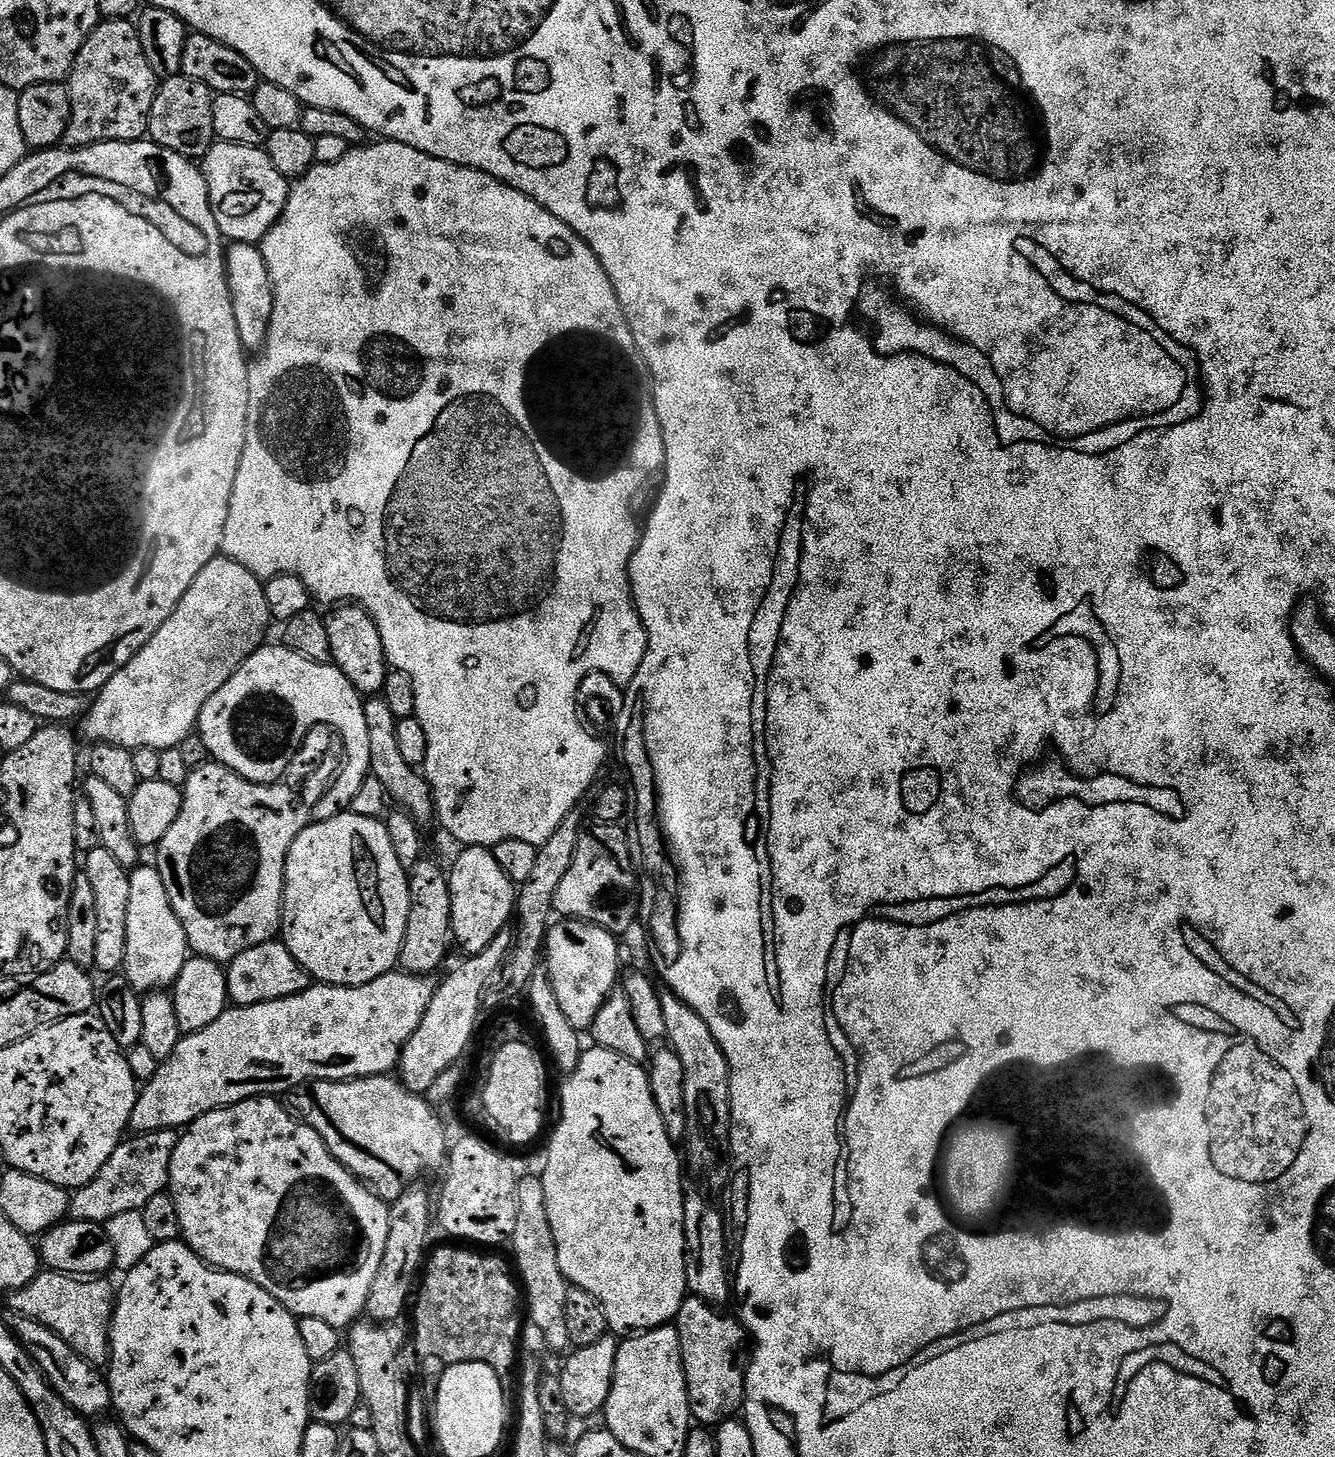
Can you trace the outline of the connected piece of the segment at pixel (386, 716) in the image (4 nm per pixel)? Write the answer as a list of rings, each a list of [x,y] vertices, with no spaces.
[[[368,698],[364,700],[366,710],[366,727],[370,733],[370,762],[372,763],[371,775],[376,776],[386,786],[389,797],[396,800],[401,809],[420,826],[426,825],[434,816],[434,805],[432,803],[432,791],[427,781],[417,769],[410,767],[402,759],[398,751],[398,740],[396,734],[396,722],[394,714],[390,714],[390,706],[386,706],[383,698]]]

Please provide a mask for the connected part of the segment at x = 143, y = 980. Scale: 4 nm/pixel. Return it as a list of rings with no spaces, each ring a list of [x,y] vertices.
[[[137,866],[129,871],[130,903],[126,909],[126,958],[122,975],[137,993],[147,994],[171,989],[182,966],[190,958],[186,930],[170,906],[170,894],[162,883],[162,874],[154,866]]]

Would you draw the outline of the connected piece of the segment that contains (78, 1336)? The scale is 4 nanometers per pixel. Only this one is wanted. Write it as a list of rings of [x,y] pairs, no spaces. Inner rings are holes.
[[[41,1270],[26,1286],[11,1293],[7,1300],[16,1316],[25,1316],[27,1320],[54,1330],[54,1334],[58,1334],[58,1338],[62,1338],[62,1342],[66,1342],[66,1346],[73,1348],[83,1360],[104,1366],[110,1359],[108,1330],[112,1326],[114,1307],[114,1288],[104,1280],[107,1279],[84,1279]]]

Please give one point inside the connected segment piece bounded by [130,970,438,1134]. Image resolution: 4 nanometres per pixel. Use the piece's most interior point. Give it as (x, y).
(328, 1032)

